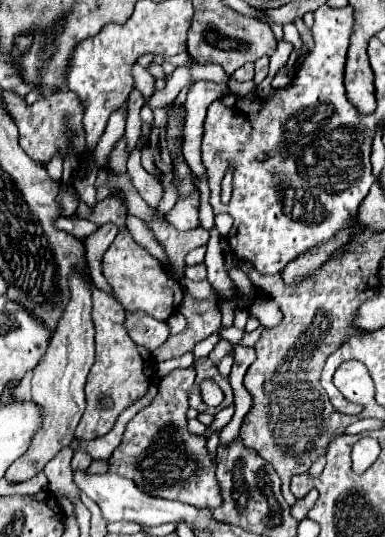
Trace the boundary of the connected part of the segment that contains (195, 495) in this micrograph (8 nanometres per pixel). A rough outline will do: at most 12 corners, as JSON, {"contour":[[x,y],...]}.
{"contour":[[194,368],[172,370],[108,460],[150,496],[222,506]]}

